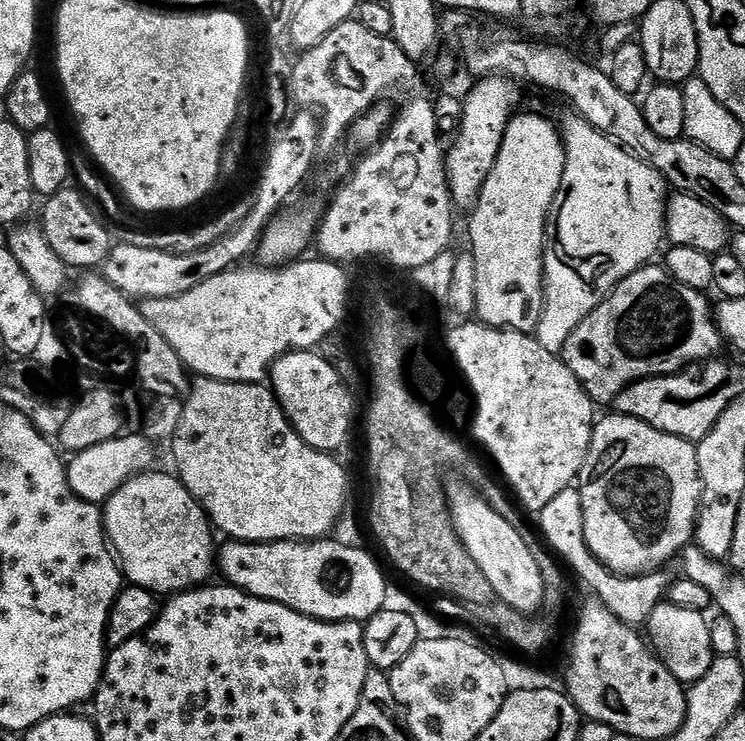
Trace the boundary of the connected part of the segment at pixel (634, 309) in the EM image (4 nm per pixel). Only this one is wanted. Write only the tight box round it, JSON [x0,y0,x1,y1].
[562,266,722,406]

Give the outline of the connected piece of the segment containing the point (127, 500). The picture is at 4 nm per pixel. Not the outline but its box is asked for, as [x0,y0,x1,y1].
[102,470,218,598]

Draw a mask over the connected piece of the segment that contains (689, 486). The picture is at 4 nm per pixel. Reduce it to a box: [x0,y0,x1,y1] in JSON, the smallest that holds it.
[578,414,700,576]

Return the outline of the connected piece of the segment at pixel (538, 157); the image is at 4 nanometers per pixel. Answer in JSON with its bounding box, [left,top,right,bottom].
[468,115,566,333]

